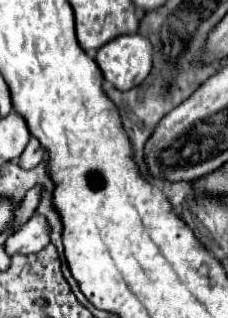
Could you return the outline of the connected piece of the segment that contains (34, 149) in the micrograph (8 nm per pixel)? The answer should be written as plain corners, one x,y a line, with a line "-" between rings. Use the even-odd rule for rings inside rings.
32,136
30,142
28,142
28,146
26,146
26,150
22,152
18,164
20,164
24,170
30,170
30,168
34,168
34,166
38,166
38,164
42,162
44,154
46,154
46,150
44,150
44,148
40,146
40,142

